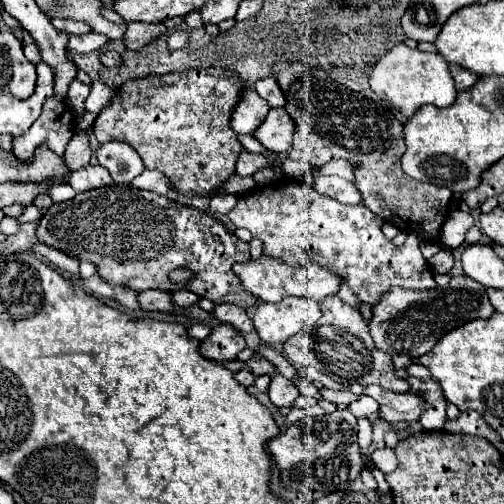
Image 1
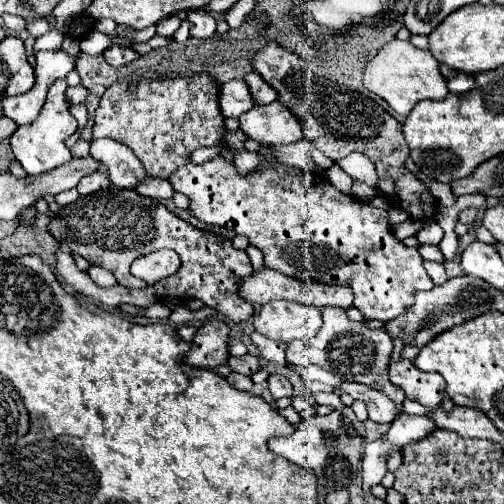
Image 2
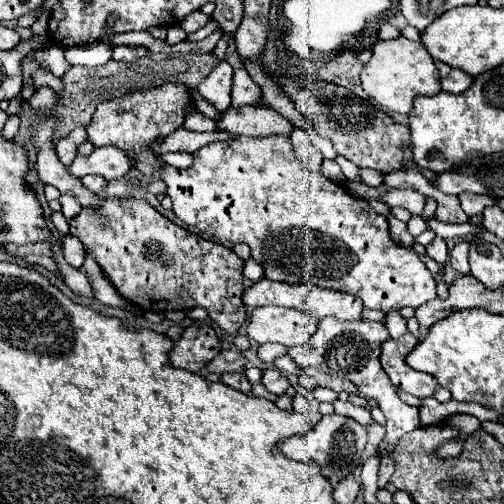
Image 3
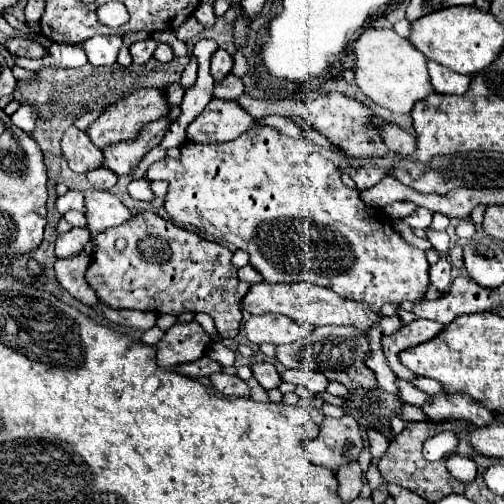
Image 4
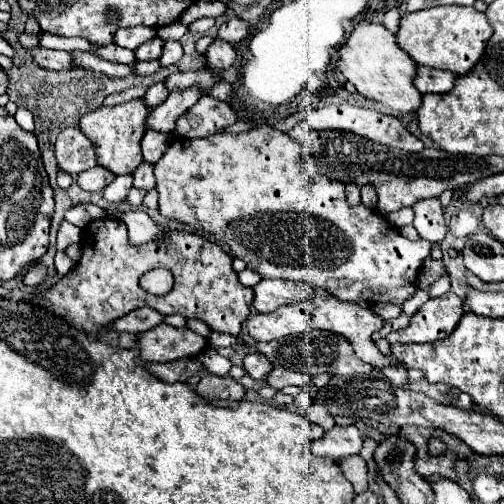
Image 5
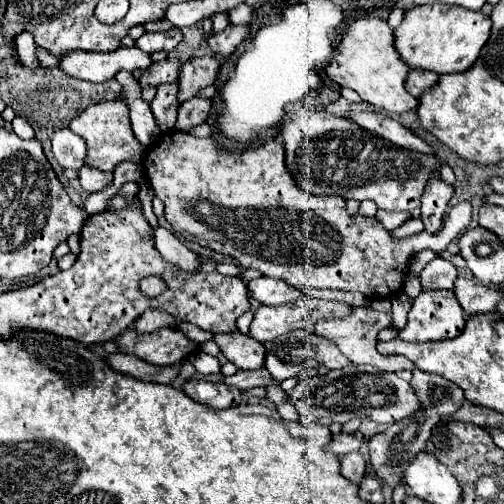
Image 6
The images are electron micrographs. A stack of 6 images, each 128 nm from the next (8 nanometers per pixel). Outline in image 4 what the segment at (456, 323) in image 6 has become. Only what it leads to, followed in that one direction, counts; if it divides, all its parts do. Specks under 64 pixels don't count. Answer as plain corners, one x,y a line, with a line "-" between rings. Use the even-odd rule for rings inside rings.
414,320
410,324
404,324
396,334
384,336
382,338
382,346
384,346
384,354
388,358
388,364
392,368
392,372
400,378
400,380
414,380
416,374
406,370
398,358
400,350
406,350
410,346
422,344
426,340
432,340
434,336
438,336
444,330
444,324
434,322
434,320

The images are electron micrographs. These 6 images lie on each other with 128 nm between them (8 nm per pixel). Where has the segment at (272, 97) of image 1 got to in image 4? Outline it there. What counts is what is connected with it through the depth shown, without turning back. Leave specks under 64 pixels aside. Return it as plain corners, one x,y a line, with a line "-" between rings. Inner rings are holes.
234,74
224,76
220,82
214,84
214,90
212,90
214,98
224,98
224,100
236,100
240,94
244,94
244,84

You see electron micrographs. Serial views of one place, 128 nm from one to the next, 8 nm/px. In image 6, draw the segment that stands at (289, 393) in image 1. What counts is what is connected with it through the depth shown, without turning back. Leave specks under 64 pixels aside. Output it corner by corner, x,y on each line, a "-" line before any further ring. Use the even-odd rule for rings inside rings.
228,332
216,334
214,342
218,344
220,352
240,370
256,370
264,366
264,346
242,332

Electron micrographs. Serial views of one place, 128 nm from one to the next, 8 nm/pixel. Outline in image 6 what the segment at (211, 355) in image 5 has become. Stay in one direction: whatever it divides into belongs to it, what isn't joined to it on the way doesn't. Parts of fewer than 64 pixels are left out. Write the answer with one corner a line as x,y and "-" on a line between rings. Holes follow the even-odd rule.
196,350
192,356
188,356
188,360
196,368
196,372
200,372
204,376
218,376
220,374
220,362
218,362
218,358
214,358
210,354
204,354
202,350

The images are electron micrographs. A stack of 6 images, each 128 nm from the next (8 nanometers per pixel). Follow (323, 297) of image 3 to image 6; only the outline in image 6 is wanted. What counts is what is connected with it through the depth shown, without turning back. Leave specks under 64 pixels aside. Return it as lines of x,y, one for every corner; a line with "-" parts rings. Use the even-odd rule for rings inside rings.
268,276
250,280
248,290
262,304
286,304
286,302
292,302
292,300
304,296
298,288
294,288
286,282
280,282
276,278
268,278
-
370,306
364,308
354,308
352,316
338,318
338,320
324,320
316,326
316,334
324,336
326,340
334,342
340,352
352,362
352,364
370,364
382,372
398,372
398,370
414,370
414,364
404,358
404,356
382,356
376,350
376,336
380,330
388,328
392,324
392,314
388,312
378,312

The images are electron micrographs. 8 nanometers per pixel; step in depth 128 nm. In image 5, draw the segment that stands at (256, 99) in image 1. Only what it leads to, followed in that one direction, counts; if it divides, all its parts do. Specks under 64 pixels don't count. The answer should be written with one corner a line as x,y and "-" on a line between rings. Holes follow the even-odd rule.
216,38
206,50
206,58
208,58
208,64
214,68
228,68
234,64
236,52
230,42

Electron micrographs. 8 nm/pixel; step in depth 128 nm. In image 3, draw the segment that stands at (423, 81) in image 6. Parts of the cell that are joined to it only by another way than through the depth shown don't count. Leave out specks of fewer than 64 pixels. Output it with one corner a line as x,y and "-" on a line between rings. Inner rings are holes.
436,62
436,68
438,68
438,76
440,76
440,86
448,94
462,94
464,90
470,88
470,84
474,80
466,72
460,72
458,68
452,68
442,62

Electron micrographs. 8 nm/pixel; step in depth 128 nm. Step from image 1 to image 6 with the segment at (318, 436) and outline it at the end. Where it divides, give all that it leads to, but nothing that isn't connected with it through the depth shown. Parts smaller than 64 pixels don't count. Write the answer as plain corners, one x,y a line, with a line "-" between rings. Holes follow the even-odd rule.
342,432
342,434
336,434
336,436
332,438
332,442
330,442
326,448
328,448
330,452
342,456
342,454
348,454
348,452
358,450
360,444
362,444
362,436
360,436
358,432
352,432
352,434

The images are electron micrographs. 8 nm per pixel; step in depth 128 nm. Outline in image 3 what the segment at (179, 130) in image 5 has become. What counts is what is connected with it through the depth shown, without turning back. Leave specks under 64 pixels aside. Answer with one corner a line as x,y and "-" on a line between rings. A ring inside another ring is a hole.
240,106
226,108
216,120
218,132
228,132
232,136
268,136
268,134
290,134
292,124
272,110
270,106

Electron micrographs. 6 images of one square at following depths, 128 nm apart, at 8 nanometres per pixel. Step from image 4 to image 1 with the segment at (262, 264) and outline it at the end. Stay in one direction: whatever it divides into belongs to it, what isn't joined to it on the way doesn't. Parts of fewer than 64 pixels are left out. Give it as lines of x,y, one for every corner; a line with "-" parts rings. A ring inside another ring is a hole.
284,178
246,192
238,196
236,206
226,216
236,228
248,228
254,238
260,238
266,256
288,266
302,266
308,254
312,262
342,278
350,290
370,306
378,304
392,286
414,290
436,288
432,268
418,248
418,236
410,236
406,244
394,246
382,234
384,218
370,212
364,204
348,206
324,196
306,180

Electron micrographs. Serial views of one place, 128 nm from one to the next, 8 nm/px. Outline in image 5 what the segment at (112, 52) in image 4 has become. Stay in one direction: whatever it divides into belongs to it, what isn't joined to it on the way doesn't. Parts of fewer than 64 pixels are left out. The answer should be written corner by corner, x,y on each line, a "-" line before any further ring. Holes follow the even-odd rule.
148,26
118,28
118,32
116,32
116,44
122,46
122,48
136,50
140,44
144,44
146,40
150,40
152,36
156,36
156,30
154,28
148,28

